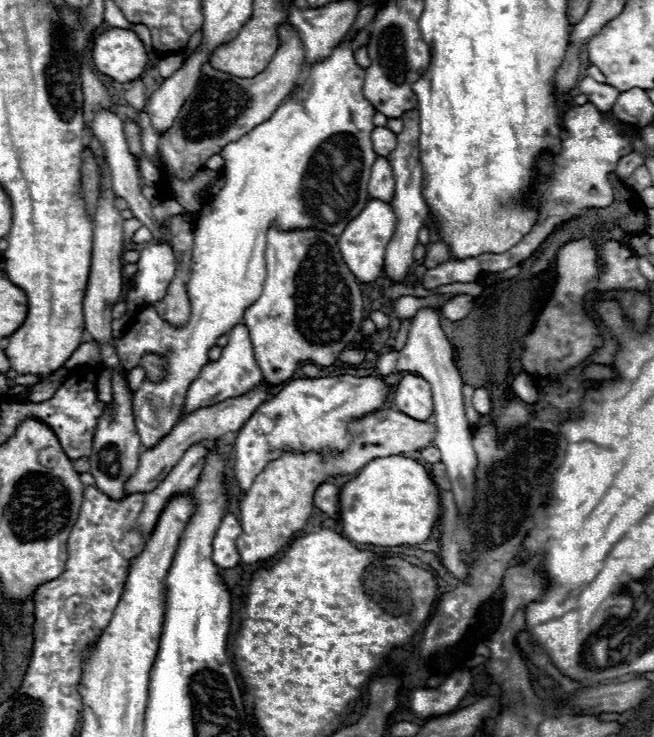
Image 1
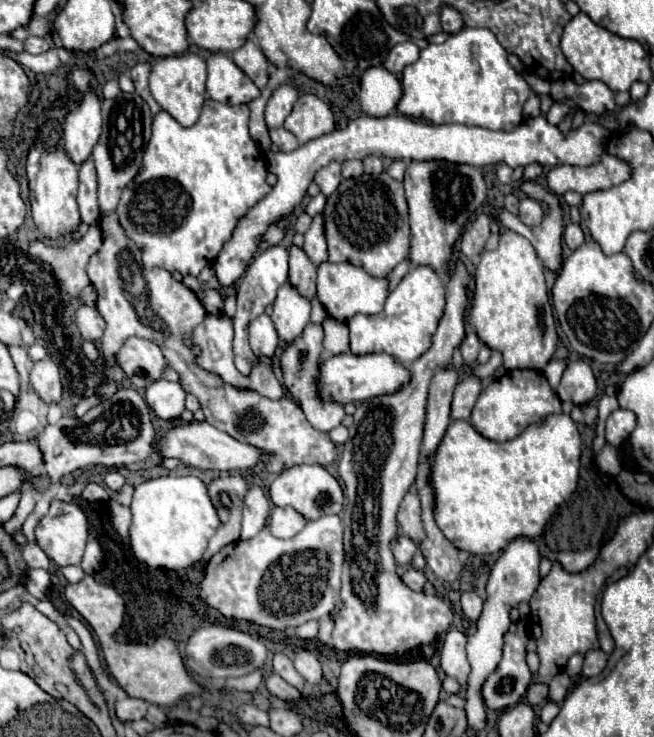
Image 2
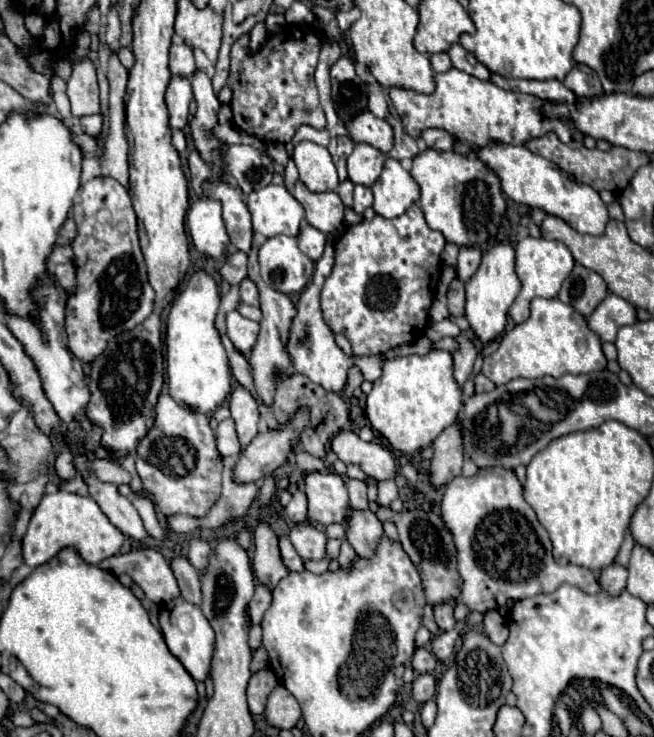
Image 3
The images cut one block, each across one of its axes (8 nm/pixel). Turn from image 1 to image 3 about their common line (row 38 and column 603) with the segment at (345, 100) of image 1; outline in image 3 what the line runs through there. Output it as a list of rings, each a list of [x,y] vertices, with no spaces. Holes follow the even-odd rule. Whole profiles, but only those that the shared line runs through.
[[[536,298],[530,304],[530,318],[502,336],[500,348],[484,358],[482,372],[500,386],[514,378],[558,378],[564,374],[596,372],[600,368],[606,368],[602,342],[596,332],[588,328],[586,318],[558,298]]]

